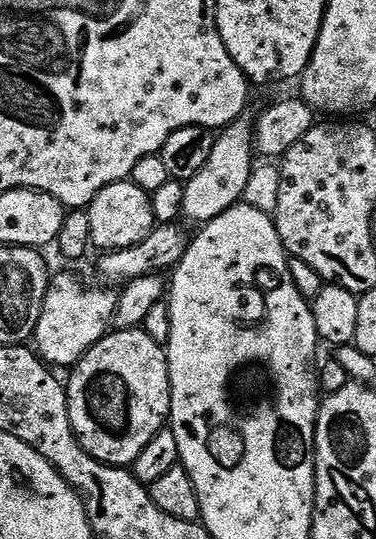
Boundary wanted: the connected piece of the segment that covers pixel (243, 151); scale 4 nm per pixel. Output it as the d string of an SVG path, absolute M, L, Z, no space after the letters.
M243 116L225 127L214 139L212 156L208 156L208 164L204 164L204 168L200 168L200 172L196 172L192 180L184 183L182 218L187 223L211 222L216 220L216 216L228 212L228 208L242 202L244 188L248 188L248 176L256 165L254 122L248 119L249 117Z

